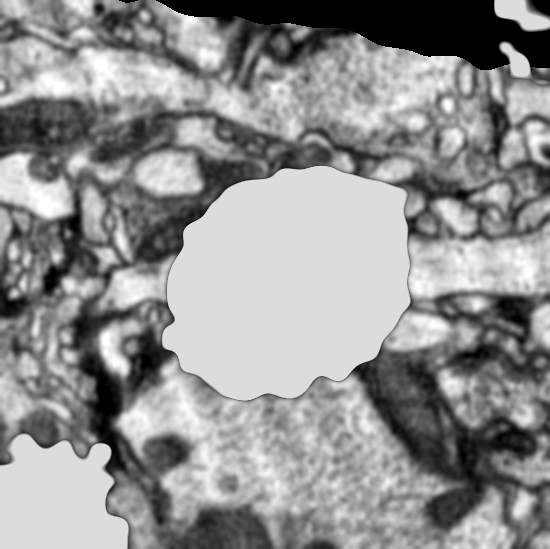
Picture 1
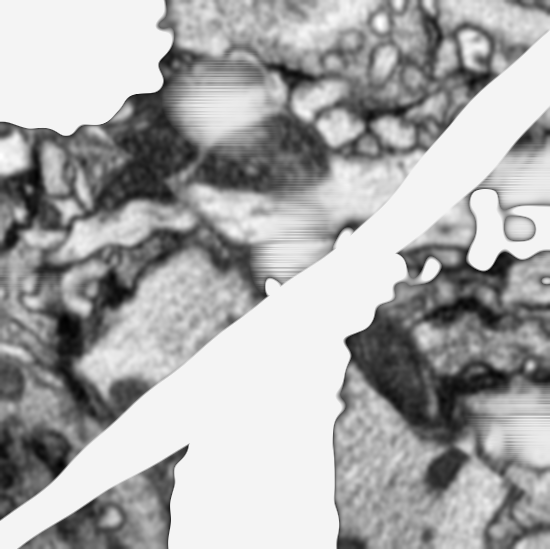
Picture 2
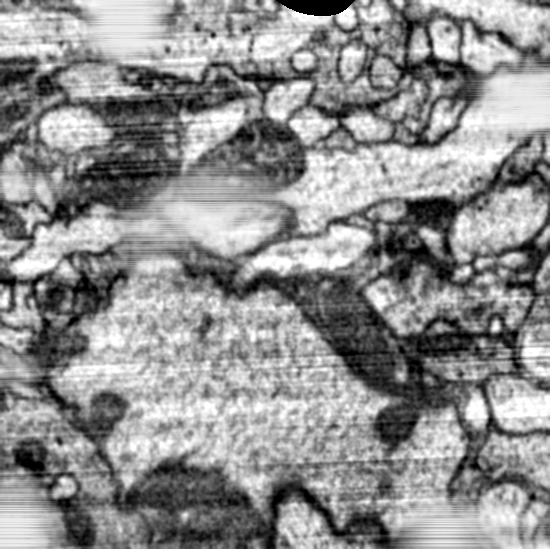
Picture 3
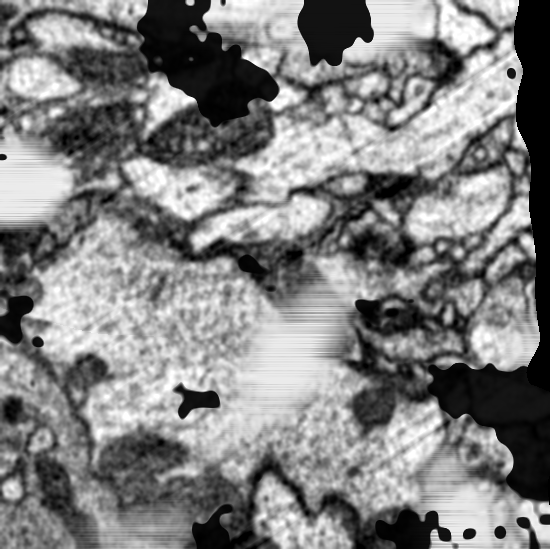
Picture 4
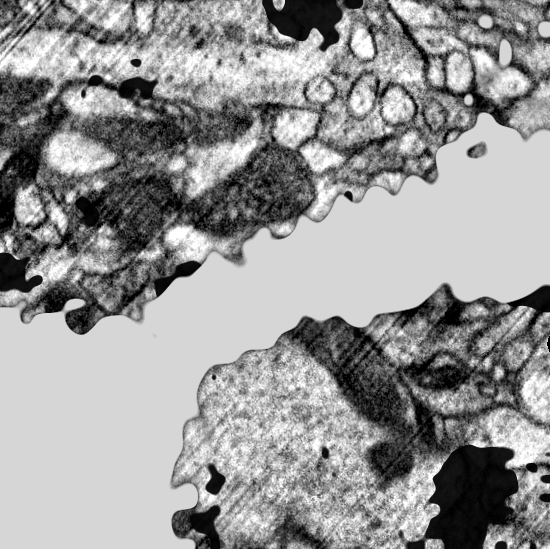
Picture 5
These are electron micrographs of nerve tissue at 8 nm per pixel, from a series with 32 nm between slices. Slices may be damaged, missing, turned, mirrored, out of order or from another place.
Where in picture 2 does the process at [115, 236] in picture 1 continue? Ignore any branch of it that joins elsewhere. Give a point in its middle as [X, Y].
[81, 188]

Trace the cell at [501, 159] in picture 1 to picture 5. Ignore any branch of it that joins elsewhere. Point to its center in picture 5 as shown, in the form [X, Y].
[436, 75]

